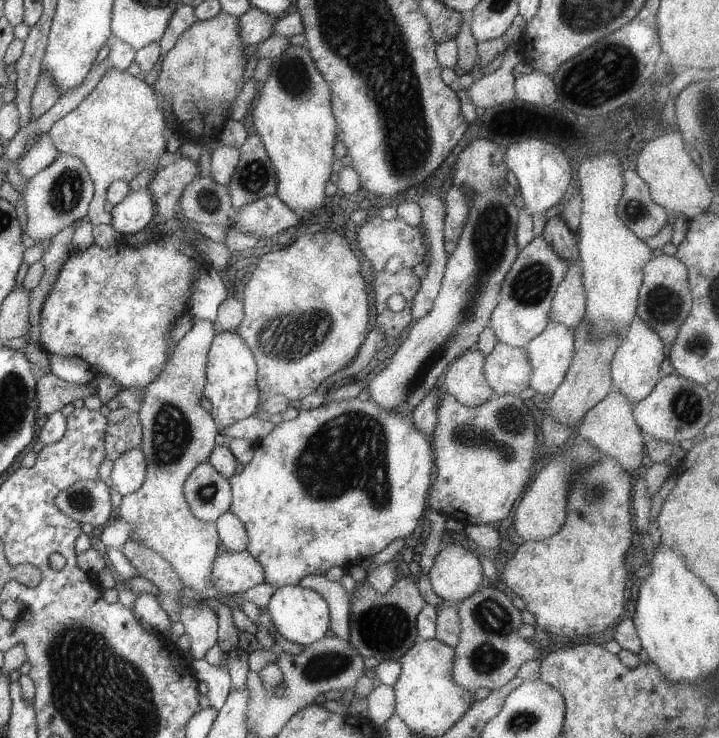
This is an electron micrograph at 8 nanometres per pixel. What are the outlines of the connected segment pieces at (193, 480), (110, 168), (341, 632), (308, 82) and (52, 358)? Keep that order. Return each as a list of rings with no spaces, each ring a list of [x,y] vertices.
[[[206,460],[187,475],[182,484],[185,500],[196,519],[214,522],[227,512],[231,502],[228,479],[221,476]]]
[[[107,69],[97,84],[89,90],[87,96],[84,96],[83,100],[63,118],[51,125],[47,134],[51,137],[55,148],[59,153],[77,157],[86,166],[92,180],[94,195],[89,201],[85,216],[85,219],[89,220],[92,225],[99,224],[107,187],[114,180],[122,180],[128,184],[142,170],[149,170],[151,176],[159,170],[159,157],[166,151],[165,115],[166,113],[158,109],[154,90],[143,81],[142,77],[133,77],[126,70]]]
[[[325,575],[304,576],[297,585],[320,594],[327,603],[330,621],[328,627],[336,637],[347,641],[349,638],[350,594],[339,581],[330,581]]]
[[[289,44],[283,54],[271,59],[271,72],[267,79],[260,83],[251,104],[253,128],[262,140],[276,172],[275,195],[288,209],[300,216],[323,206],[325,196],[323,187],[331,174],[331,162],[334,159],[333,145],[337,141],[336,122],[332,115],[330,98],[329,85],[317,70],[308,49],[305,46]]]
[[[47,353],[50,373],[68,383],[91,383],[94,378],[93,370],[78,356],[54,355]]]

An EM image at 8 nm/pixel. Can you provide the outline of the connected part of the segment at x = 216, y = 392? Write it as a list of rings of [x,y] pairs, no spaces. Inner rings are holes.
[[[226,330],[212,336],[206,354],[206,379],[202,394],[211,403],[208,413],[218,432],[260,410],[257,403],[259,389],[256,387],[256,372],[256,360],[235,330]]]

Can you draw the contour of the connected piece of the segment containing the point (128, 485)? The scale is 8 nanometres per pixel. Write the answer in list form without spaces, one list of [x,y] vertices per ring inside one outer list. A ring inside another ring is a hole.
[[[139,447],[122,452],[113,462],[107,484],[121,496],[141,486],[146,471],[146,460]]]

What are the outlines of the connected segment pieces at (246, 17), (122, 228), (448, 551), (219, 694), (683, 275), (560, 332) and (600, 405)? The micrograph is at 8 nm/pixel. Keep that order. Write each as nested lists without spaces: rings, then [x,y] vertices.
[[[249,7],[238,17],[238,35],[243,47],[260,43],[272,34],[275,21],[281,16],[271,16],[257,7]]]
[[[130,190],[124,199],[112,208],[110,225],[125,238],[145,228],[151,222],[153,213],[154,202],[148,190]]]
[[[454,544],[439,550],[426,574],[431,590],[442,600],[456,604],[479,589],[483,580],[478,553]]]
[[[227,658],[221,666],[209,665],[204,660],[192,660],[190,667],[192,668],[192,675],[197,681],[204,680],[207,682],[208,689],[205,695],[209,701],[209,707],[213,707],[218,711],[230,691]]]
[[[674,255],[652,257],[642,268],[635,315],[654,330],[664,343],[675,340],[678,328],[689,314],[692,305],[687,273],[685,265]]]
[[[549,321],[547,326],[535,338],[532,338],[524,346],[532,371],[528,380],[528,386],[536,393],[551,395],[561,384],[570,365],[574,347],[574,329],[567,328],[564,324]]]
[[[611,390],[595,406],[587,409],[577,424],[578,439],[590,443],[603,455],[614,458],[629,474],[637,473],[637,467],[643,458],[645,435],[633,420],[633,404],[620,392]]]

